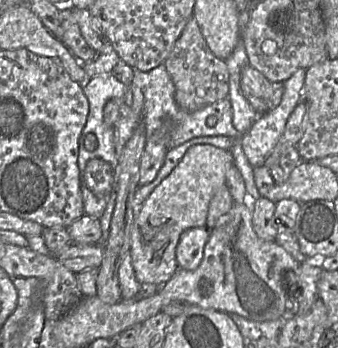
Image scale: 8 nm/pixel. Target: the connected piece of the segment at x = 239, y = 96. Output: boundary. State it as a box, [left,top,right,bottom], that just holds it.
[224,38,306,167]

